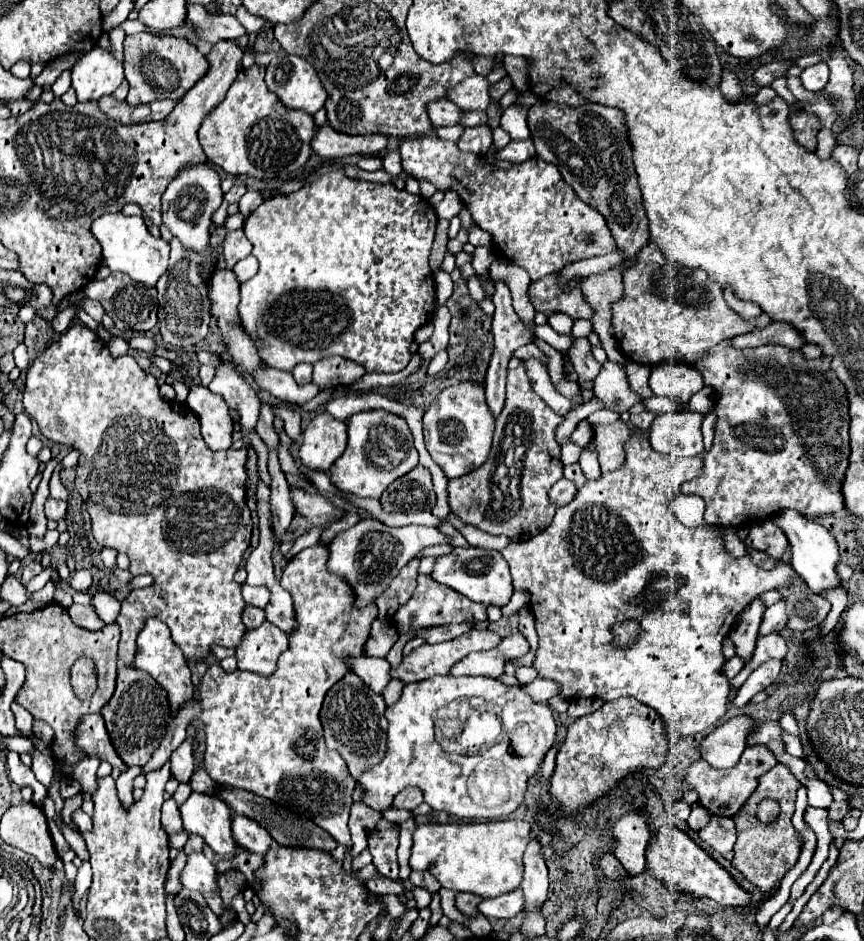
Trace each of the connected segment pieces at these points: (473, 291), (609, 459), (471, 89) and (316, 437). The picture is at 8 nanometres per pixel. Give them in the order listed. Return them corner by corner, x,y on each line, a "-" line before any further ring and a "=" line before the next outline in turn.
471,276
467,280
467,286
469,286
469,294
471,298
477,302
477,300
483,300
483,280
479,276
=
621,420
609,426
593,426
593,428
595,428
593,442
599,452
601,472
611,472
623,466
625,464
623,444
625,444
625,438
629,438
629,428
=
473,74
447,90
447,100
463,110
485,110
489,106
489,82
=
327,412
317,414
305,428
297,456
309,470
327,472
347,446
347,426

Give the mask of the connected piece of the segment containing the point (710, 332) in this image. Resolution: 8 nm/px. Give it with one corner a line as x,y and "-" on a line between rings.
645,246
637,258
637,266
633,270
625,270
625,302
613,304
613,326
617,340
623,348
623,354
637,364
661,364
665,360
679,360
685,364
697,362
705,354
705,350
713,348
717,342
725,338
733,338
737,334
747,334
757,328
763,328
771,322
771,316
761,312
757,318
743,320
735,310
725,304
723,288
717,286
703,270
689,270
669,262
665,254
657,248

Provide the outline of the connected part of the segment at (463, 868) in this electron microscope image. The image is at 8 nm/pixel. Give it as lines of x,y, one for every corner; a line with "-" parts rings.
501,820
483,824
419,824
413,832
409,866
431,872
443,888
471,892
481,898
501,896
519,888
523,852
529,842
529,824

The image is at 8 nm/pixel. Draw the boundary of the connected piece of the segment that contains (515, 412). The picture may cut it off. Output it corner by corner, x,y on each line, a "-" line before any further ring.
519,364
519,368
515,368
513,372
509,372
509,376
507,376
505,410
501,410
501,414
495,418
493,448
491,448
491,454
489,454
487,462
485,462
481,468
473,470
473,472
457,478
457,480
449,480
449,484
447,484
447,494
449,494
449,496
447,496
447,502
449,502
451,514
455,514
463,524
471,524
471,526
475,526
475,528
479,528
479,530
483,530
483,532
487,532
487,534
503,534
503,536
507,536
511,542
527,542
529,538
541,534
541,532
551,524
553,514
555,514
555,506
553,506
551,500
549,500
549,488
563,476
563,466
561,466
561,460
559,460
559,454
561,454
561,452
559,452
559,444
557,444
557,440
555,440
555,430
557,430
557,426
561,424
561,420
565,420
565,418
557,418
557,414
553,414
553,410
549,410
549,406
545,406
545,402
541,402
541,398
537,398
537,394
533,394
533,390
529,390
529,380
525,380
525,370
521,370
521,364

